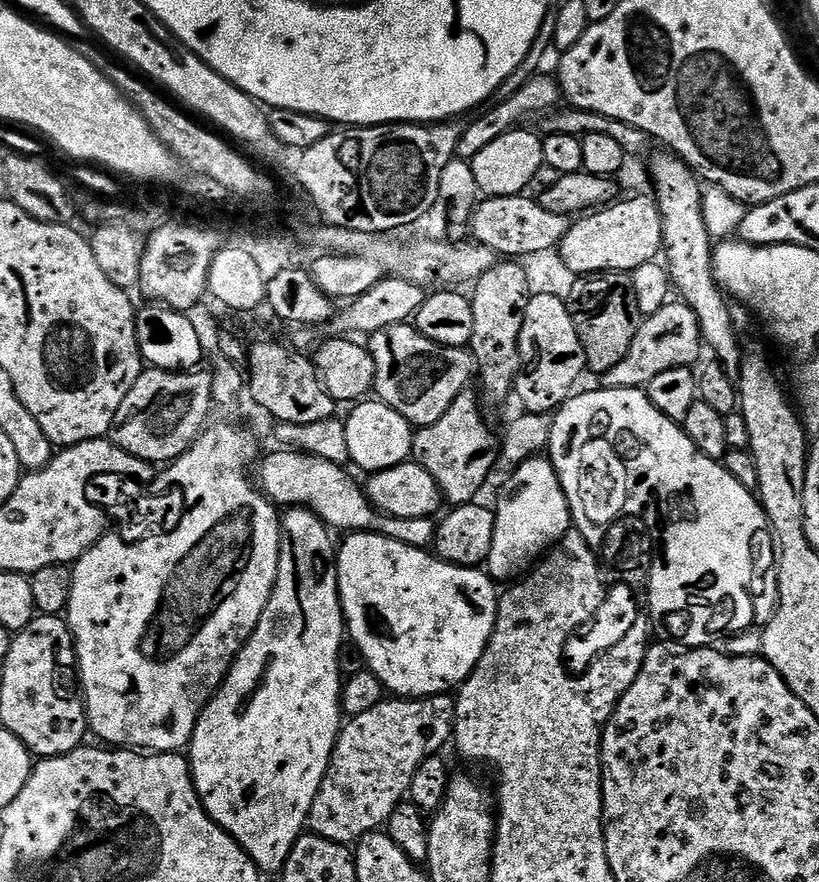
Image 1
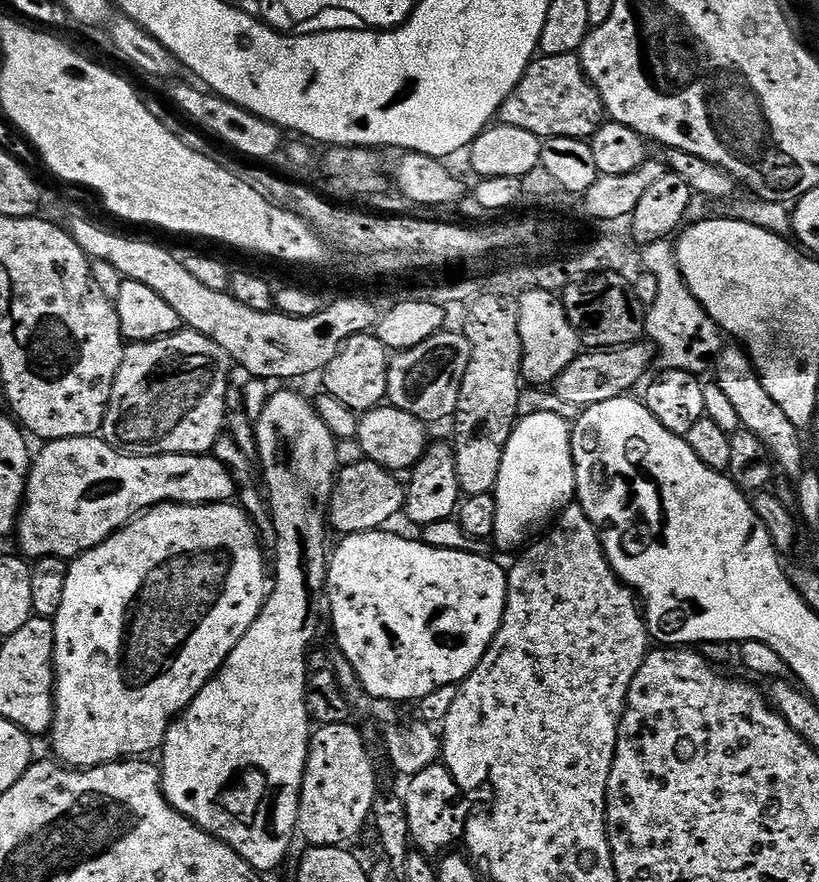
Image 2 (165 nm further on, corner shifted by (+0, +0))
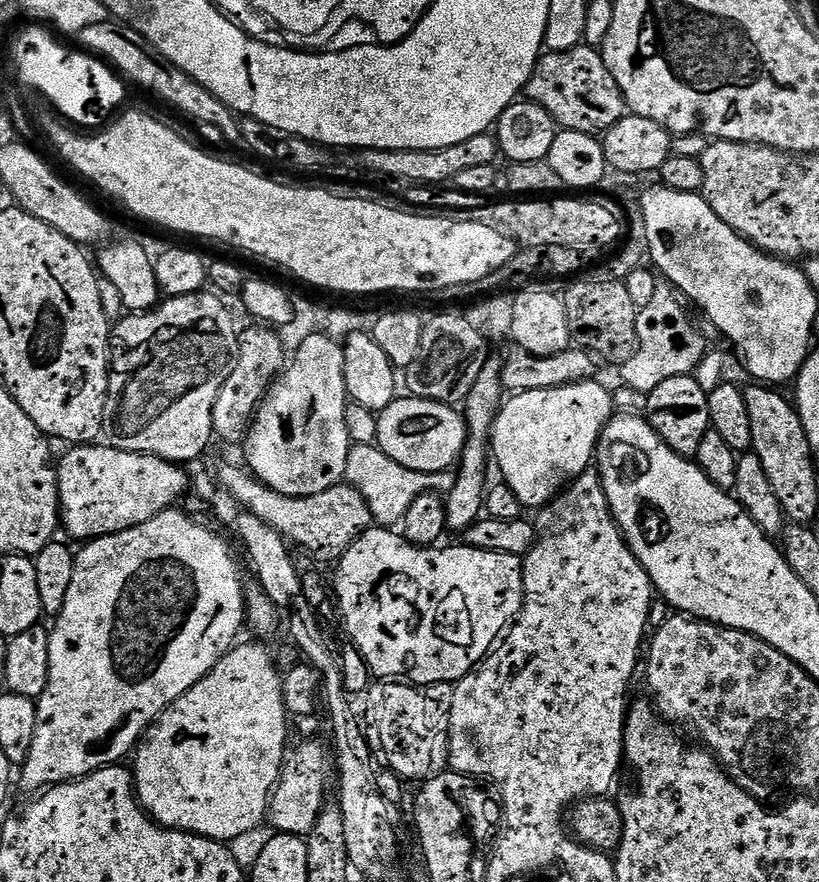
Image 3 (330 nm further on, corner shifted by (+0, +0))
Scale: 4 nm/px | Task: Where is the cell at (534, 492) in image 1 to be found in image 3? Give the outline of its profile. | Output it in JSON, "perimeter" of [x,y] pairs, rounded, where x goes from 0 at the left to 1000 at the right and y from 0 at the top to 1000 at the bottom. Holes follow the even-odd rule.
{"perimeter":[[[720,430],[685,440],[631,444],[612,457],[611,466],[606,468],[606,477],[601,480],[598,517],[604,529],[607,526],[615,539],[612,540],[614,548],[620,549],[641,577],[663,576],[712,535],[719,534],[728,515],[728,502],[733,500],[733,490],[750,471],[746,447],[728,434],[726,430]]]}

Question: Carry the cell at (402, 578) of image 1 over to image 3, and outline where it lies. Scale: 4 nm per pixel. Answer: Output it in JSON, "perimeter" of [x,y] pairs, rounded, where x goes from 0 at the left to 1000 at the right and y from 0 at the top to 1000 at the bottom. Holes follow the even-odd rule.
{"perimeter":[[[455,596],[425,618],[424,624],[409,641],[409,644],[411,643],[410,680],[415,684],[416,696],[420,697],[420,712],[425,715],[426,723],[435,729],[433,738],[444,747],[449,761],[455,768],[477,769],[480,772],[492,772],[504,778],[519,778],[530,774],[556,777],[558,771],[563,771],[597,739],[602,738],[608,722],[634,698],[635,688],[640,685],[640,642],[636,632],[628,628],[595,626],[587,621],[573,621],[570,619],[560,619],[562,621],[542,620],[513,621],[495,612],[487,602],[475,601],[469,596]]]}

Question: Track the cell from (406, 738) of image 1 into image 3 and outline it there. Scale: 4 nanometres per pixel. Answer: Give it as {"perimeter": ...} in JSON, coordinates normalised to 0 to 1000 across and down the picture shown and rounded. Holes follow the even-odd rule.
{"perimeter":[[[376,839],[347,858],[347,868],[342,872],[342,884],[332,898],[332,906],[327,908],[326,933],[333,934],[338,944],[352,944],[375,949],[376,942],[388,932],[392,921],[398,915],[396,908],[396,892],[400,883],[408,880],[408,862],[386,839]],[[358,851],[358,853],[357,853]]]}

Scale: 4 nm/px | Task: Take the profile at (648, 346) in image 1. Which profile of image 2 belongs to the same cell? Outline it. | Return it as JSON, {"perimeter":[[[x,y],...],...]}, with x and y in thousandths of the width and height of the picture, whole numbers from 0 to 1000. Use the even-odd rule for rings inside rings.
{"perimeter":[[[786,388],[762,390],[757,395],[713,397],[701,406],[701,410],[696,410],[696,415],[691,415],[691,420],[686,420],[686,424],[679,430],[676,446],[686,456],[700,458],[708,465],[725,460],[730,456],[745,456],[745,451],[755,451],[756,449],[770,446],[773,443],[770,440],[790,424],[791,416],[795,415],[796,410],[799,413],[797,396]]]}

